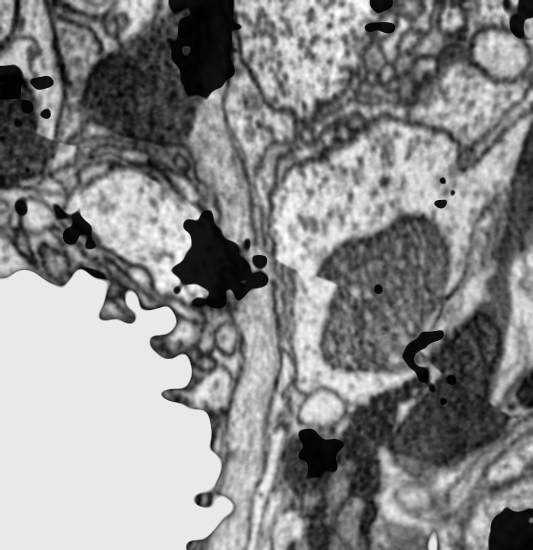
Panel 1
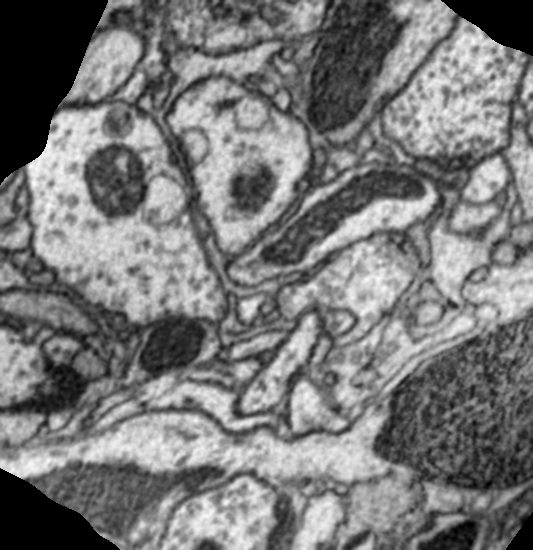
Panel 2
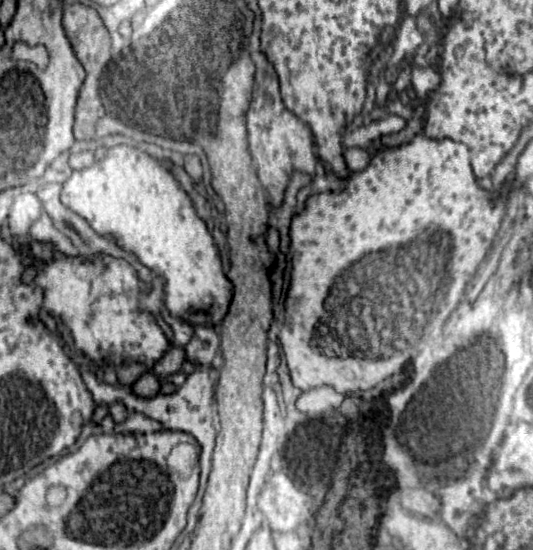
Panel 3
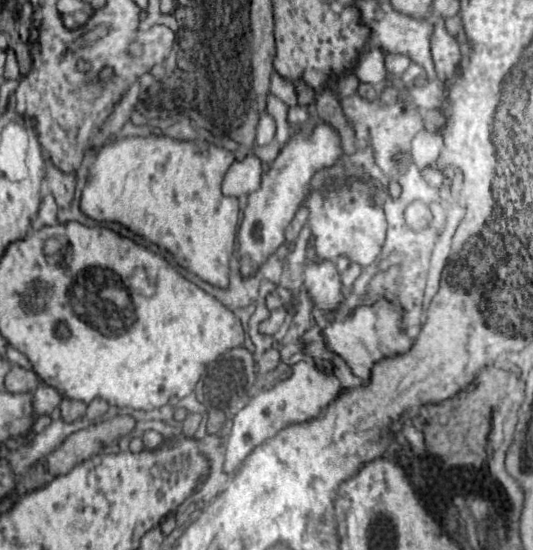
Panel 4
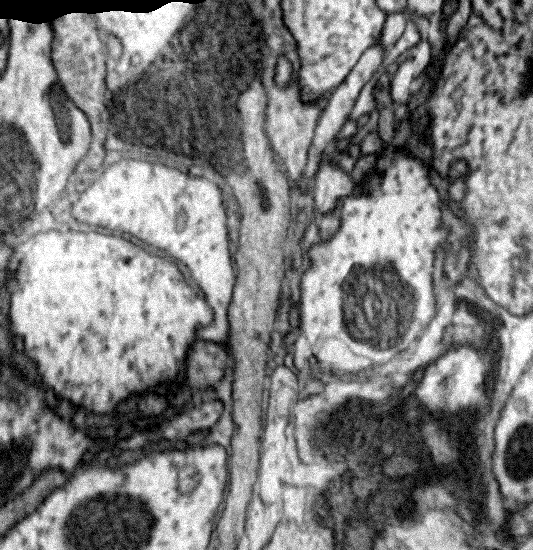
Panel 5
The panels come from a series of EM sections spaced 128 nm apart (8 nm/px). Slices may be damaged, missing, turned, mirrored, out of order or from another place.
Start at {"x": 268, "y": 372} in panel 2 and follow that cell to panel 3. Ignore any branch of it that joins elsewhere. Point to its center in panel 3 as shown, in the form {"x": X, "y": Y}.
{"x": 327, "y": 2}

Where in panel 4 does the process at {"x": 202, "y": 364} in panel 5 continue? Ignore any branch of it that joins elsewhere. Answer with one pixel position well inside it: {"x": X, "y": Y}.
{"x": 232, "y": 375}

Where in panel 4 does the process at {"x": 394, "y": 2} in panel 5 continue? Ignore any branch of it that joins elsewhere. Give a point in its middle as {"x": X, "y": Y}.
{"x": 317, "y": 33}

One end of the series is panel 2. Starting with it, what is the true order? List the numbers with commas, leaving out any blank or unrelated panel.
2, 4, 5, 3, 1

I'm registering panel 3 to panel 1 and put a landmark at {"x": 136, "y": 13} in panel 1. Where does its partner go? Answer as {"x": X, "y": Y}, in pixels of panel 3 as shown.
{"x": 145, "y": 9}

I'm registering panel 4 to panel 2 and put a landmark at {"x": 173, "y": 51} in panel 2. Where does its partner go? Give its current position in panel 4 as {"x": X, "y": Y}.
{"x": 58, "y": 155}

